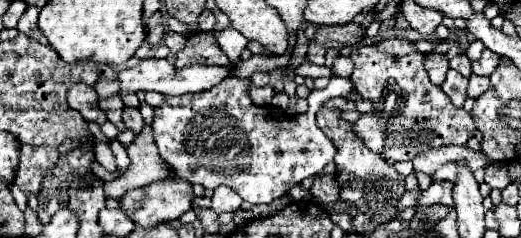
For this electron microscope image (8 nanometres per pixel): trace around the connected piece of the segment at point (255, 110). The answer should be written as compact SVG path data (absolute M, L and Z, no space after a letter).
M333 77L325 89L315 89L307 101L309 109L305 115L293 115L293 119L281 109L259 107L251 101L247 89L249 79L223 79L223 83L215 85L211 91L189 93L181 97L163 97L163 103L155 107L153 117L153 137L163 161L189 183L199 183L205 189L215 189L219 185L227 185L239 193L239 197L251 205L271 203L277 197L283 197L291 187L299 185L305 177L317 175L329 161L335 157L333 143L323 135L323 131L315 123L315 113L323 107L323 103L331 97L349 97L353 91L351 79Z

